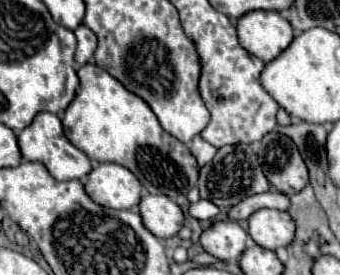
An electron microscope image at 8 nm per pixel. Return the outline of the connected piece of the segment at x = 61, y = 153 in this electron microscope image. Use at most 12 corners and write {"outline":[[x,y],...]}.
{"outline":[[52,112],[18,134],[24,160],[42,162],[56,180],[84,178],[88,156]]}

